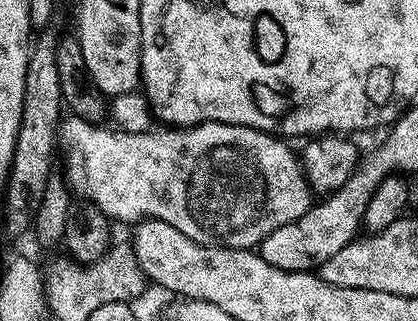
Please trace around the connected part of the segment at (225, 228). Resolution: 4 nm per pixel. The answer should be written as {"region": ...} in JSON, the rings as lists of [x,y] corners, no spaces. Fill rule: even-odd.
{"region":[[[74,115],[66,116],[57,126],[55,145],[59,150],[59,161],[65,164],[63,176],[70,190],[114,222],[162,221],[171,223],[175,231],[183,231],[183,235],[195,239],[195,243],[253,249],[276,228],[299,219],[314,204],[315,197],[305,179],[298,154],[292,153],[285,146],[288,144],[273,133],[222,121],[188,127],[161,127],[158,133],[125,133],[116,127],[104,129],[103,126]]]}

